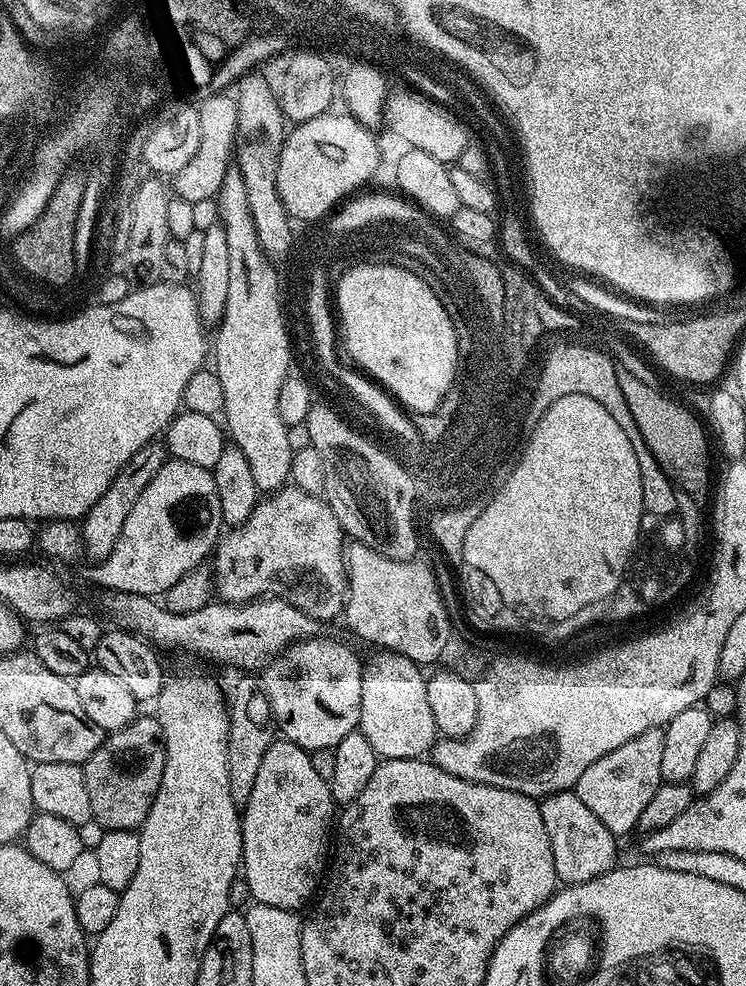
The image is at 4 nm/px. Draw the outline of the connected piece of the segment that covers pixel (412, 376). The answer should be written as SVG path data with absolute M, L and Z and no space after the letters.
M360 262L343 274L340 285L336 284L334 288L334 308L342 329L343 347L345 344L349 354L361 365L356 364L376 384L387 389L409 413L428 412L437 405L448 380L456 375L462 364L457 331L443 299L438 294L436 297L437 289L419 271L394 264Z

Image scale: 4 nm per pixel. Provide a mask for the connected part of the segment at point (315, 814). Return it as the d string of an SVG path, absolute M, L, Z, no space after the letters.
M283 738L273 739L270 750L266 750L266 758L262 758L258 778L254 778L250 802L243 805L240 821L244 855L242 877L249 883L250 894L255 903L278 906L282 910L300 910L304 903L307 905L317 895L326 872L326 857L330 852L330 837L334 832L332 808L334 809L334 801L331 783L314 771L311 755L294 742Z

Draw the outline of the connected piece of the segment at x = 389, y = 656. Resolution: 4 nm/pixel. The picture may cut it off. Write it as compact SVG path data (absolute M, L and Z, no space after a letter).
M380 650L366 660L362 674L360 731L374 746L377 757L386 760L414 760L431 753L438 739L434 713L426 698L428 676L421 665L397 652Z

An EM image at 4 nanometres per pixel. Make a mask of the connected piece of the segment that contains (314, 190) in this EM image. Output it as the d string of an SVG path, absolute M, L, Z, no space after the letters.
M350 114L332 115L315 116L295 125L284 138L282 158L278 164L278 194L288 210L289 217L297 221L298 219L323 221L341 201L351 197L357 190L363 189L363 184L380 168L380 144L376 141L377 133L360 124Z

